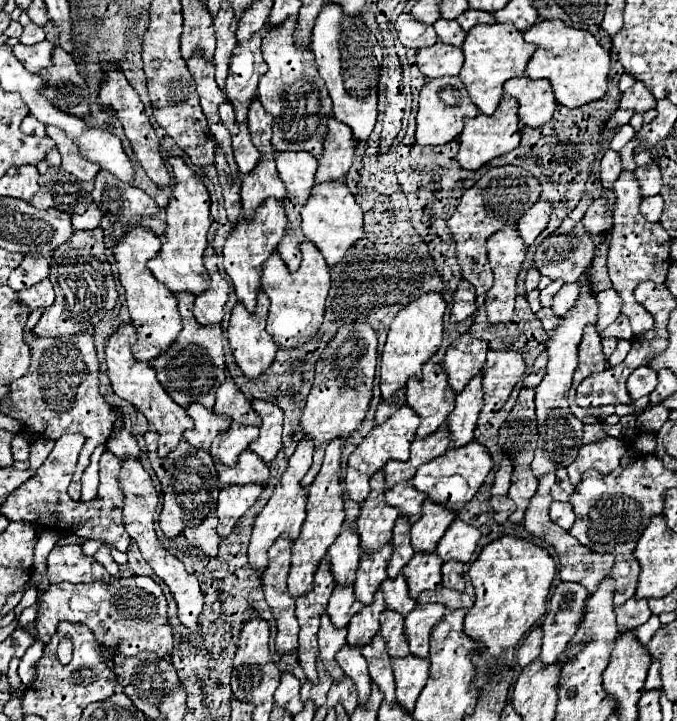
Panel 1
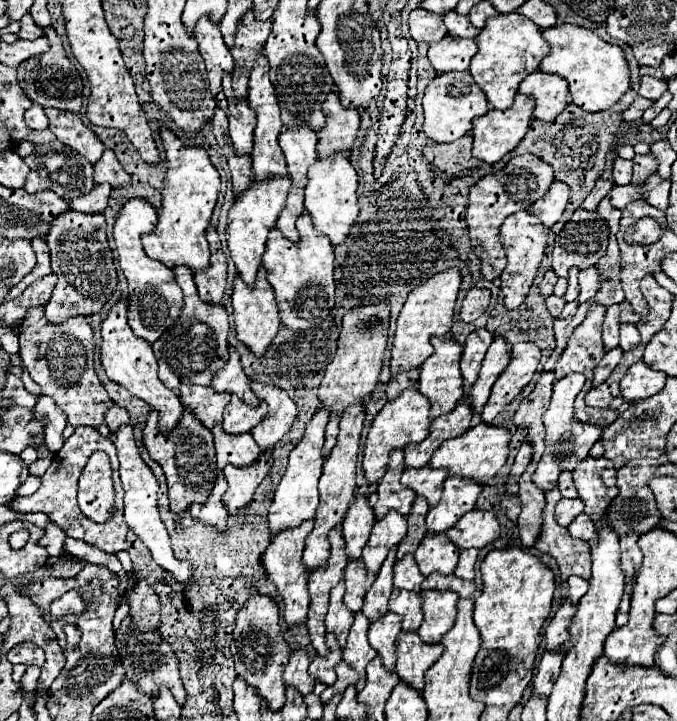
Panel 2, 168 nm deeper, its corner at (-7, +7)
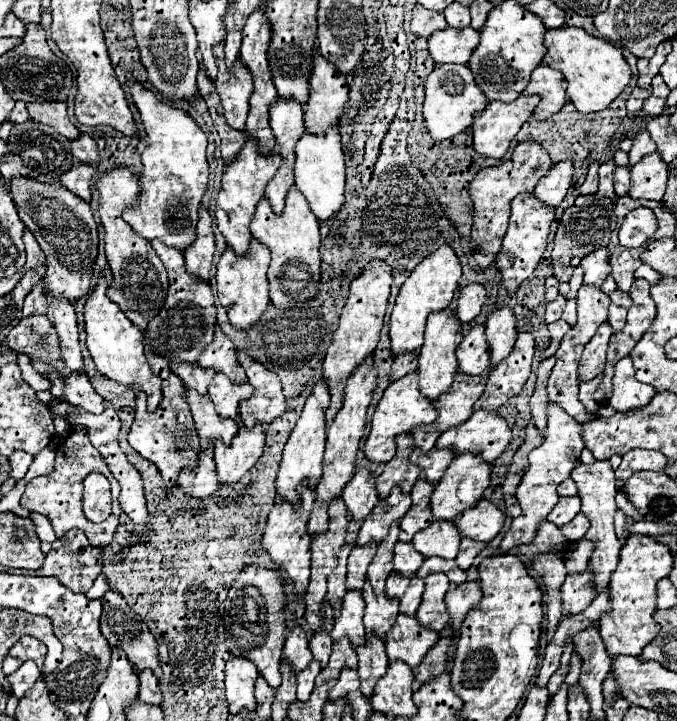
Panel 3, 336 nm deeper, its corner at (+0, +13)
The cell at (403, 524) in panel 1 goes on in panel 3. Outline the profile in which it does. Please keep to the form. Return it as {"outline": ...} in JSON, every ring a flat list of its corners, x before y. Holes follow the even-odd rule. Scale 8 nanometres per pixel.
{"outline":[[418,480,414,484,414,488,410,492,412,506,400,522,400,534,398,534,400,542,412,542,416,532,428,528,434,522,432,512,430,512,430,494,432,494,432,490,434,490,434,486,426,480]]}

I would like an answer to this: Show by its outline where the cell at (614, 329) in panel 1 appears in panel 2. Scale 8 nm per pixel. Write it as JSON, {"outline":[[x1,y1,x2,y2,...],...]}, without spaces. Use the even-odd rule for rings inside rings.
{"outline":[[627,300,621,302,621,322,631,322,631,324,639,322,639,314,631,308,631,304]]}

